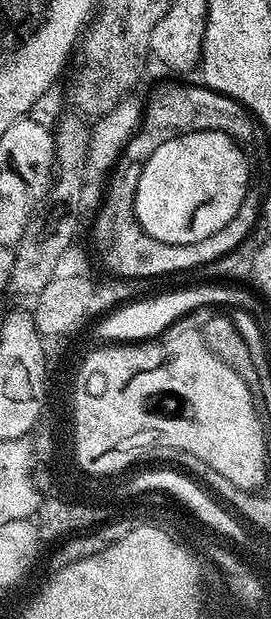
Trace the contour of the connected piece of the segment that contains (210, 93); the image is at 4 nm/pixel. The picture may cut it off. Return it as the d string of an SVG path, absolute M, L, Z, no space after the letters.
M167 81L159 85L142 106L142 117L139 129L124 145L127 153L125 161L129 159L149 159L153 151L157 151L155 145L161 147L161 143L169 143L182 133L189 133L193 129L222 129L224 131L236 131L235 129L247 129L253 125L253 117L250 112L244 110L239 102L234 101L223 93L208 89L202 83L196 85L182 85L179 81Z

